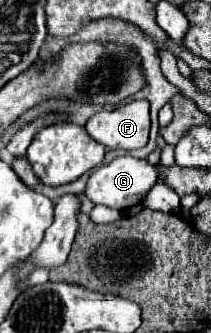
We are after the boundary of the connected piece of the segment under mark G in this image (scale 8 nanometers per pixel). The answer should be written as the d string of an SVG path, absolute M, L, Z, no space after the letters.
M125 155L125 157L113 159L107 165L93 169L83 195L91 199L93 205L105 205L105 207L123 211L123 209L131 209L133 205L139 205L155 183L157 183L157 167L149 165L145 159L135 159Z

